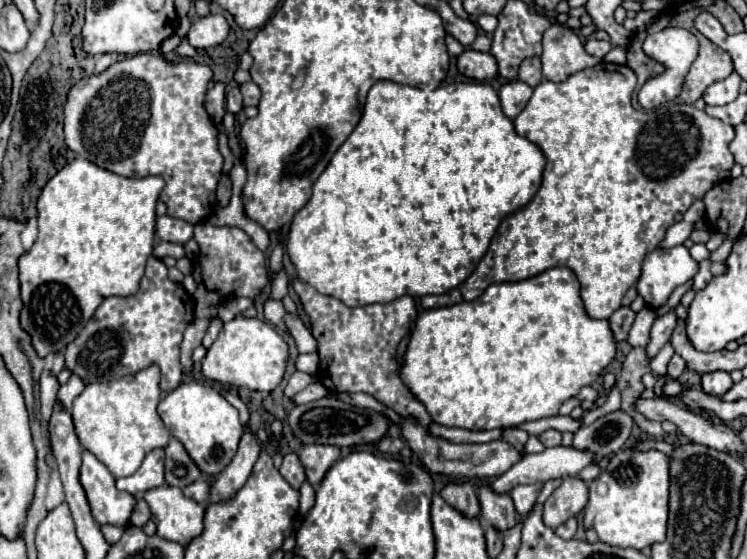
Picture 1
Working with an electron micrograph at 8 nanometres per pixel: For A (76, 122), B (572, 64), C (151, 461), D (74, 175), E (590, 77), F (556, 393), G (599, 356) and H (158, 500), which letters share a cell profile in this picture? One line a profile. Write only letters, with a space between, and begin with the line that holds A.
A
B
C
D
E
F G
H

